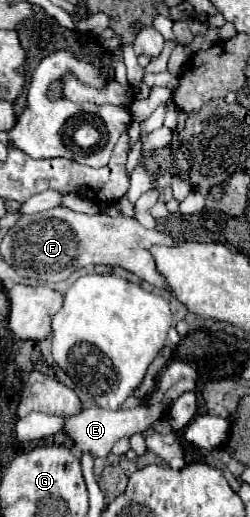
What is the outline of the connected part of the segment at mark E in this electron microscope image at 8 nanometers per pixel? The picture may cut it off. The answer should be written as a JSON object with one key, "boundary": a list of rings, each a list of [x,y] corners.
{"boundary":[[[165,399],[161,403],[155,405],[139,405],[133,409],[115,409],[115,411],[107,411],[101,407],[91,407],[91,409],[83,409],[81,413],[67,417],[67,423],[63,427],[63,431],[69,433],[69,437],[75,441],[75,447],[79,451],[91,451],[95,457],[105,457],[111,447],[121,439],[121,437],[131,437],[135,433],[145,433],[155,421],[159,421],[167,409],[169,409],[171,401]]]}

